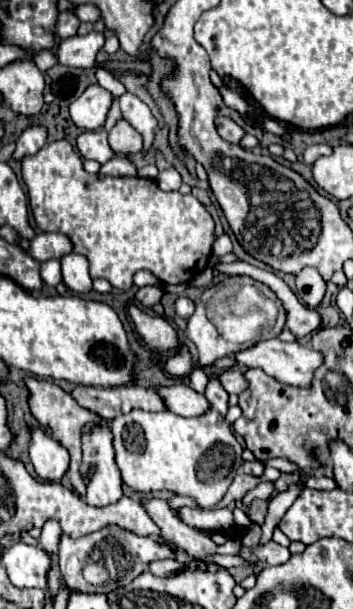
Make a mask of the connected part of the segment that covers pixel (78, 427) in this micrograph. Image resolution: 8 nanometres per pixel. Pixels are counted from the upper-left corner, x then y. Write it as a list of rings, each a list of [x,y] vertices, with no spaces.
[[[33,375],[23,377],[25,387],[29,391],[29,409],[31,415],[35,419],[37,425],[41,425],[43,429],[49,429],[53,439],[57,439],[71,455],[71,465],[69,465],[69,481],[73,485],[73,491],[77,491],[81,497],[85,495],[87,489],[87,475],[81,473],[81,433],[95,429],[97,425],[107,425],[107,421],[103,417],[97,417],[97,413],[89,413],[89,409],[81,409],[81,405],[77,405],[77,401],[73,401],[73,395],[65,389],[61,389],[59,385],[51,383],[51,381],[39,381]]]

